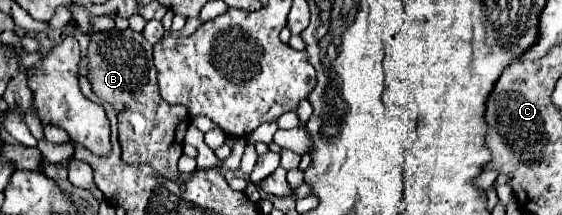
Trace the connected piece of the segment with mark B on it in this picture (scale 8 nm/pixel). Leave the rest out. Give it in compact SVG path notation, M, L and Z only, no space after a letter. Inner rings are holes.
M131 28L89 32L87 68L93 92L117 108L123 162L149 164L159 176L183 184L177 160L183 154L183 136L189 126L189 116L185 106L171 106L161 98L157 68L153 64L153 46L141 32L133 32Z

